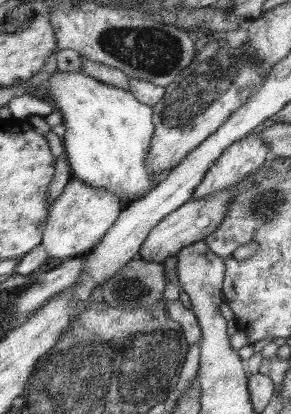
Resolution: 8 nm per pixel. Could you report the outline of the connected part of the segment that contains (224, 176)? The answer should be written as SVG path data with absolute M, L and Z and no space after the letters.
M254 133L227 146L194 189L192 199L200 200L209 194L226 190L239 184L249 174L258 172L268 160L266 143L259 133Z

